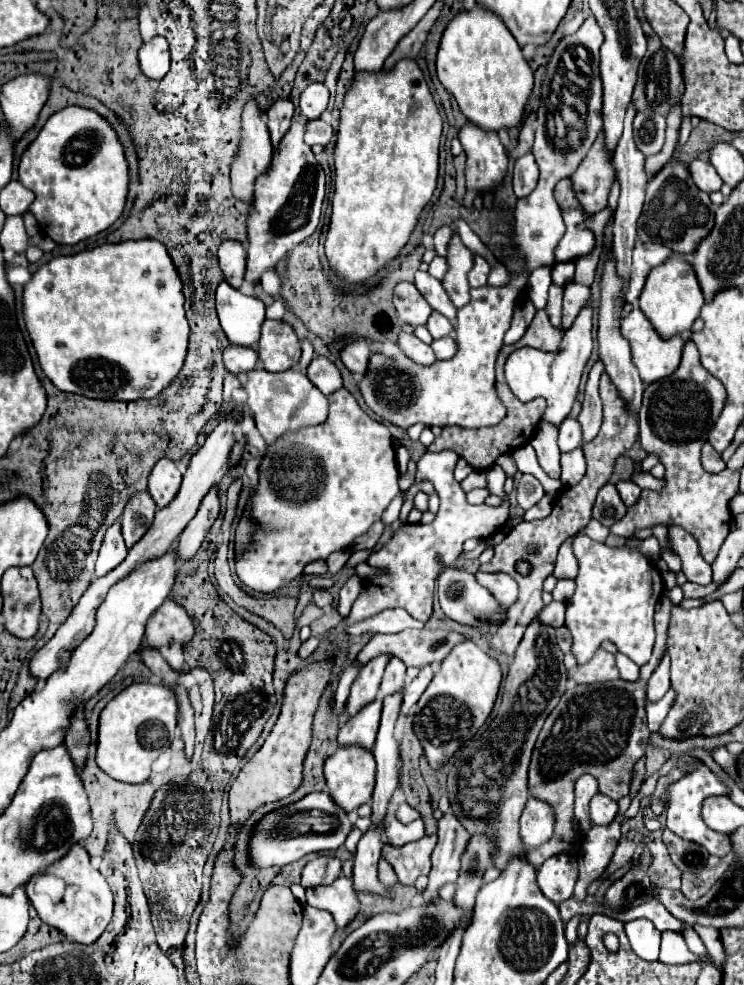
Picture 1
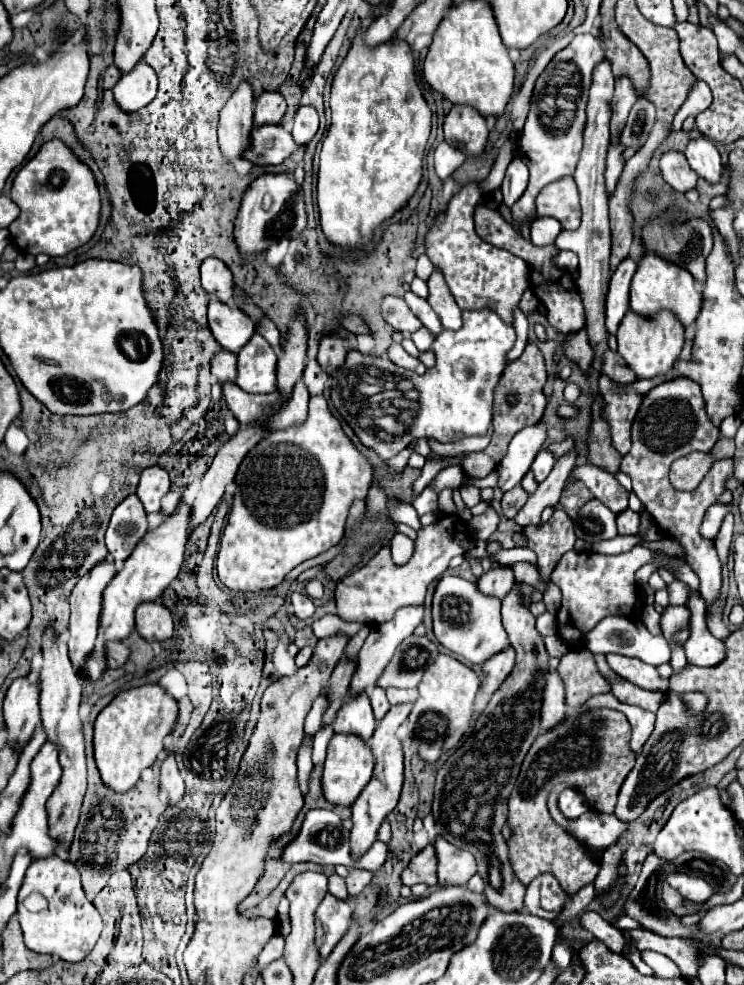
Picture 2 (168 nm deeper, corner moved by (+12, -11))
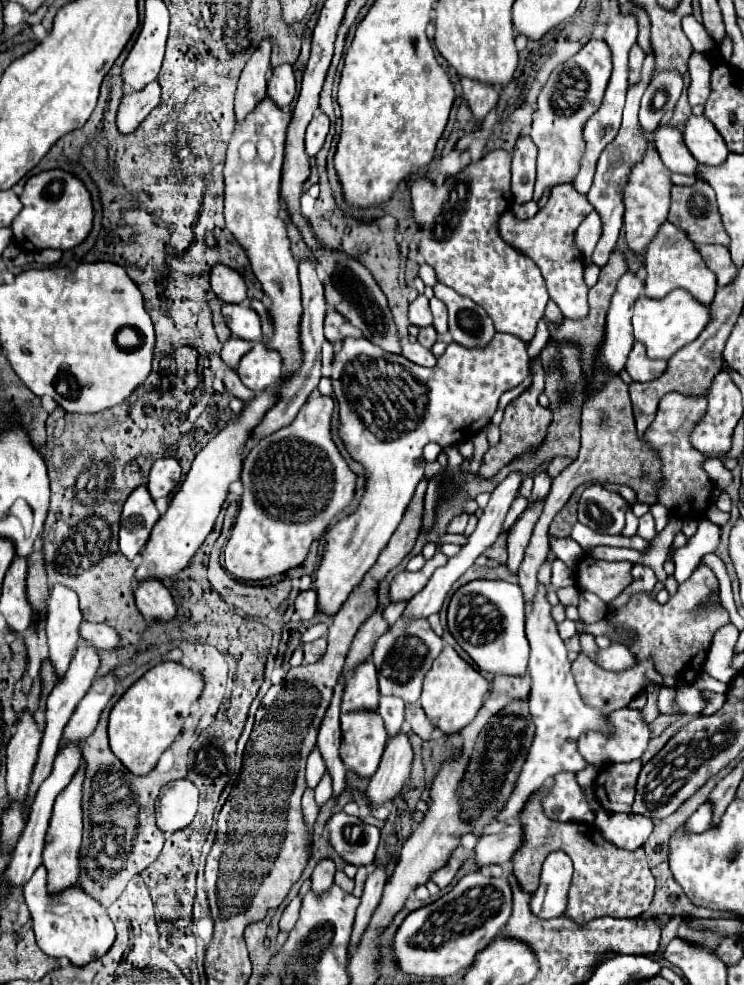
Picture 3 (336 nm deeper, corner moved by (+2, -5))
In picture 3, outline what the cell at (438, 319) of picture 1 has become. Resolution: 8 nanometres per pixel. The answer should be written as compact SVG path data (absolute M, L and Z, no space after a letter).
M421 327L421 329L419 329L419 335L417 335L417 341L419 341L423 347L431 349L431 347L435 345L435 341L437 341L437 331L435 331L433 327Z

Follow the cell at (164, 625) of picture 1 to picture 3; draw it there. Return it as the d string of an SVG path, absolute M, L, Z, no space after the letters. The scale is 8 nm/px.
M149 579L137 585L135 601L137 601L137 609L141 611L147 623L153 623L153 621L167 623L177 615L177 607L173 603L171 593L157 579Z

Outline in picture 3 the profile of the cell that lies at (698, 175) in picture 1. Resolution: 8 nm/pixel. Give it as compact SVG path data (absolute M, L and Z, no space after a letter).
M657 127L655 131L655 145L657 151L671 173L695 175L699 163L689 153L683 135L673 127Z

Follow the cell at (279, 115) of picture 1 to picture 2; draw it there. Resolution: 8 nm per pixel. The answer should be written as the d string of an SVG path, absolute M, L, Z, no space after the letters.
M265 91L255 103L255 125L279 123L287 103L279 91Z

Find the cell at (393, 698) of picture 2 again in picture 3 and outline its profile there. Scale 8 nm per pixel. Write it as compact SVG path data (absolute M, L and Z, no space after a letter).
M407 703L405 705L405 721L407 721L411 731L421 735L423 741L429 739L433 725L429 725L429 721L427 721L427 717L425 717L425 713L423 713L419 703Z

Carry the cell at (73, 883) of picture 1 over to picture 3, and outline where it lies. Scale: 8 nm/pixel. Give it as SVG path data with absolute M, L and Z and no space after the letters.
M41 865L33 877L23 887L25 903L29 907L33 929L39 949L55 959L67 957L73 965L85 965L109 951L115 941L113 921L109 919L105 907L87 895L79 885L63 889L61 893L51 893L47 887L47 869Z

